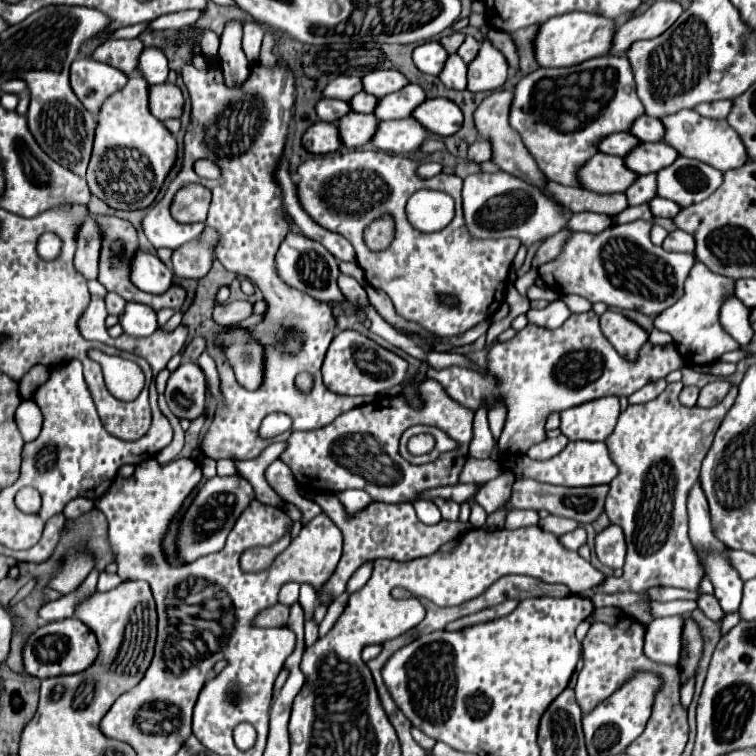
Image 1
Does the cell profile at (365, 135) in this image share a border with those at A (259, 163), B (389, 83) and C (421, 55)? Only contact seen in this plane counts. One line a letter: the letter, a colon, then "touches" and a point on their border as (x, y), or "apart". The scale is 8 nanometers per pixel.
A: apart
B: apart
C: apart

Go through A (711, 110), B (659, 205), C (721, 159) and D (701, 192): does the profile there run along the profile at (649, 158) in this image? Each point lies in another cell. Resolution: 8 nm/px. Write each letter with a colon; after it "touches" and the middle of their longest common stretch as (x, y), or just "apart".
A: apart
B: apart
C: touches (671, 147)
D: touches (667, 165)

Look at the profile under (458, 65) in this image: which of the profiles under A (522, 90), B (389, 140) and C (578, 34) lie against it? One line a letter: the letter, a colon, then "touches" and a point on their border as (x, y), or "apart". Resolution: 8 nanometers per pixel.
A: apart
B: apart
C: apart

